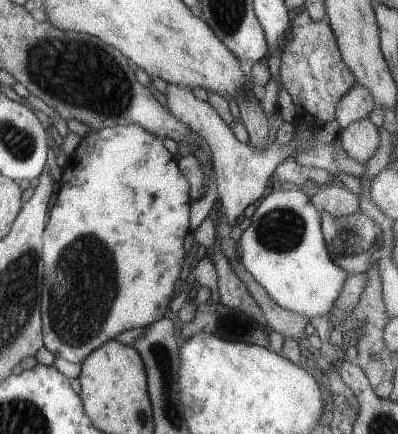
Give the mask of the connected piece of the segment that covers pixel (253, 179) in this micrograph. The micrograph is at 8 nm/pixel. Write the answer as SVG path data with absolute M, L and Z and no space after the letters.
M168 84L163 93L166 98L167 110L184 125L187 125L195 136L200 136L208 144L212 154L212 173L215 173L218 203L223 216L230 225L242 222L254 201L266 189L266 181L273 175L275 167L292 155L295 143L278 145L272 142L265 150L258 151L247 143L236 140L228 124L205 101L197 100L190 88L179 88Z

